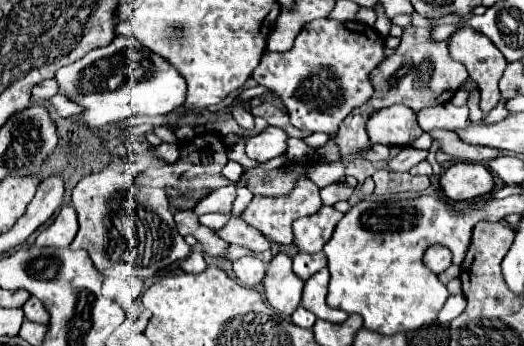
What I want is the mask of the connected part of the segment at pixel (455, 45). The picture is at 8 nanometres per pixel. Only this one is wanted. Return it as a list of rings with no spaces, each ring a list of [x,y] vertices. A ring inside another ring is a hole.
[[[465,23],[459,25],[455,33],[447,39],[449,53],[455,61],[463,63],[471,75],[471,79],[477,81],[481,91],[481,109],[489,113],[501,99],[497,83],[507,67],[507,61],[503,55],[499,55],[499,49],[495,51],[493,43],[479,35],[479,31],[471,31]]]

